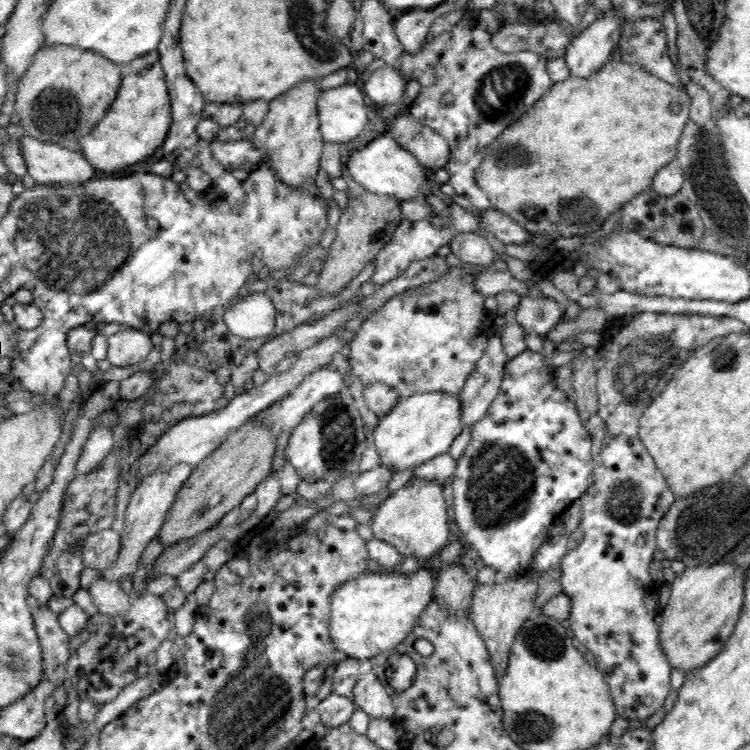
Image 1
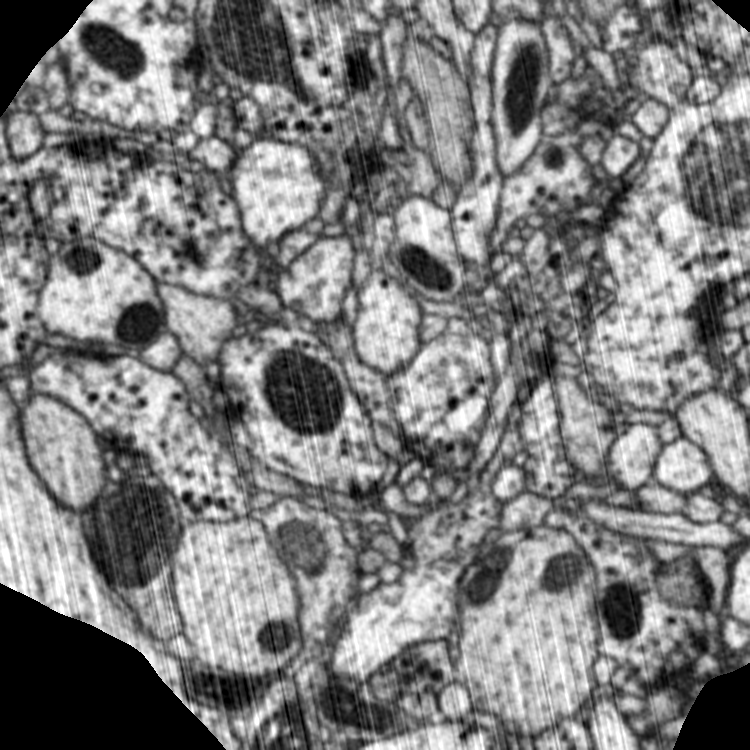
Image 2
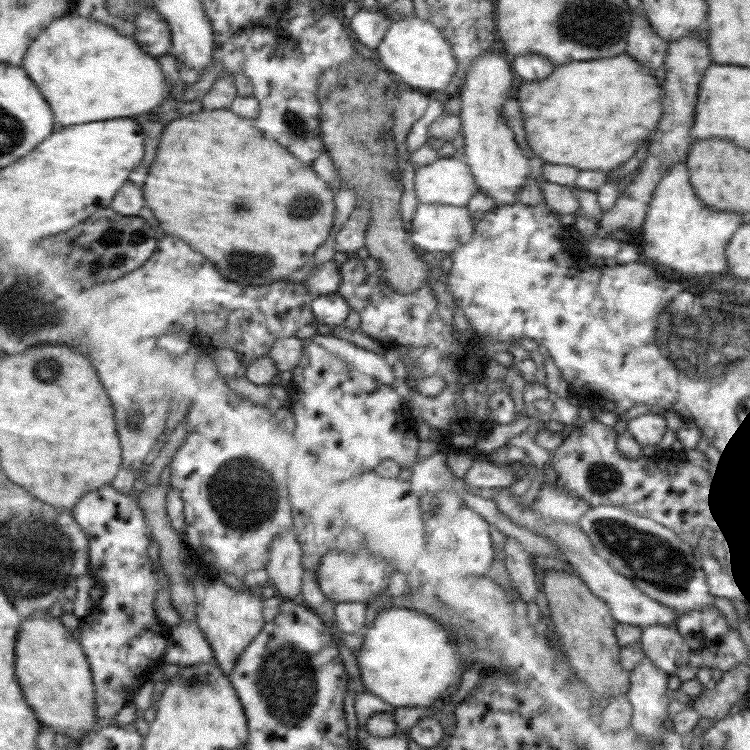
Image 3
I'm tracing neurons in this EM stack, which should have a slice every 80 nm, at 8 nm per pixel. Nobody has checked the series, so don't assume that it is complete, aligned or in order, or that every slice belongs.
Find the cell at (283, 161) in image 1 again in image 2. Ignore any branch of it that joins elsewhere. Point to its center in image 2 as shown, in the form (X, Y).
(716, 425)

